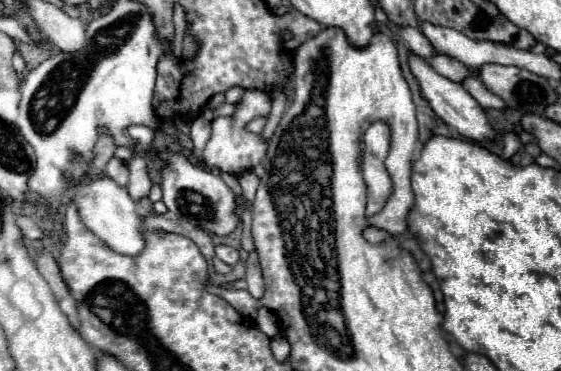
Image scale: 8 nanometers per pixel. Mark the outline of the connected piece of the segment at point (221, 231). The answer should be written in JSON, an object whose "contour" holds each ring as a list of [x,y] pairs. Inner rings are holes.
{"contour":[[[159,152],[159,158],[165,160],[165,164],[167,164],[163,168],[161,188],[163,188],[163,202],[167,204],[171,214],[175,214],[177,218],[187,220],[215,236],[227,236],[237,228],[239,216],[237,216],[235,194],[221,180],[221,176],[191,164],[185,156],[175,154],[175,152]]]}

